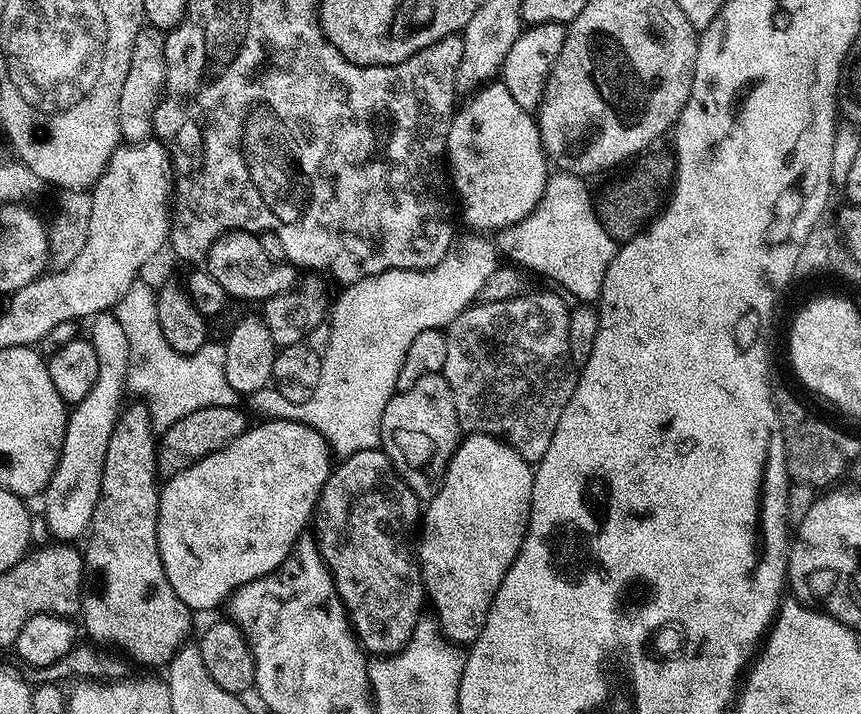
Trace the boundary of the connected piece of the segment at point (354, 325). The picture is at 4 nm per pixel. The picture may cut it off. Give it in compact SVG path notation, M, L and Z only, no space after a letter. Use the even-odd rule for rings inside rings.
M468 234L472 236L461 235L459 239L453 243L452 248L446 254L446 258L442 258L442 262L438 262L438 266L433 268L395 268L394 270L386 270L382 274L374 274L370 278L362 278L358 282L347 285L343 289L344 292L340 297L335 297L334 303L330 308L330 346L326 346L326 354L320 357L320 365L322 366L322 378L318 378L318 390L314 390L312 397L306 402L299 404L298 402L286 402L286 398L282 398L282 394L275 386L269 386L251 393L252 408L257 412L257 417L264 420L297 420L306 426L310 426L314 430L318 430L318 434L322 434L322 438L326 438L329 449L337 457L343 458L353 456L362 450L370 450L371 448L380 448L382 437L380 435L380 427L382 426L382 414L386 410L386 406L390 402L390 398L396 395L398 389L398 374L402 370L402 362L406 362L406 350L410 350L410 342L414 342L414 338L418 338L418 334L422 334L426 330L447 329L454 318L458 318L458 314L462 314L470 305L479 297L482 286L486 282L486 278L490 278L490 274L494 274L494 270L498 266L498 249L497 245L487 240L484 234Z

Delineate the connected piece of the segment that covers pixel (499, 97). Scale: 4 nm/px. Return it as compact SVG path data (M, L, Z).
M503 82L486 84L469 100L472 101L465 108L463 105L453 115L450 126L446 153L450 184L458 200L460 195L461 202L465 204L464 220L472 227L469 229L503 230L528 216L535 210L536 204L544 198L544 187L550 177L550 161L544 155L544 147L540 141L540 127L536 124L533 113L522 110L522 106L514 102L510 90L506 90Z

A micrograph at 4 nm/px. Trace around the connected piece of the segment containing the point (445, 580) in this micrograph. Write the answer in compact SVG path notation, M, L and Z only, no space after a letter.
M468 434L461 439L456 452L452 455L452 460L448 463L448 469L444 475L442 486L434 498L427 501L422 512L422 531L418 536L418 559L420 561L420 577L424 580L424 591L430 604L436 607L435 619L444 631L444 635L450 640L462 646L471 645L477 634L482 630L486 622L486 614L490 610L490 602L494 602L494 594L498 594L498 586L502 586L502 578L506 578L506 570L514 562L518 550L524 541L524 535L528 529L528 519L530 518L530 506L532 505L532 474L534 468L529 461L518 454L509 444L503 440L497 440L495 436L482 436L479 434Z

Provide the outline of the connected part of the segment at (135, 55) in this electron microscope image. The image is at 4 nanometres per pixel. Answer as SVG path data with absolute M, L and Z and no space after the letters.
M145 26L134 38L134 50L130 50L130 71L122 86L122 98L118 98L118 126L121 141L129 144L143 144L153 135L152 119L160 105L166 82L165 33L159 28Z

